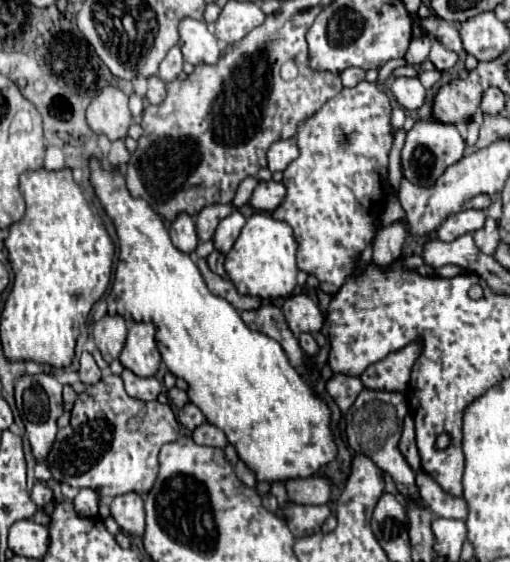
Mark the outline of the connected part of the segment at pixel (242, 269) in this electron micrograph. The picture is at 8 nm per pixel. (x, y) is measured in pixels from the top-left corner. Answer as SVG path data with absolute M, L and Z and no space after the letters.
M255 213L247 219L239 239L227 253L225 271L241 295L261 299L289 297L295 289L295 277L299 273L295 263L297 247L299 243L293 235L293 229L285 221L273 219L269 213Z

